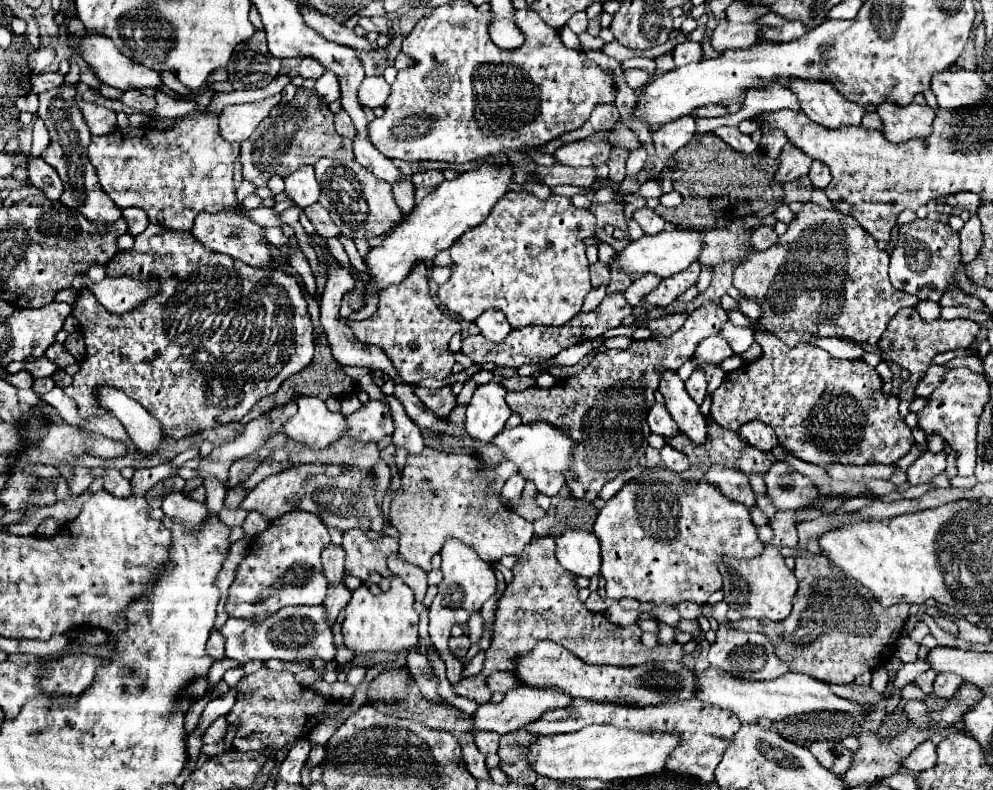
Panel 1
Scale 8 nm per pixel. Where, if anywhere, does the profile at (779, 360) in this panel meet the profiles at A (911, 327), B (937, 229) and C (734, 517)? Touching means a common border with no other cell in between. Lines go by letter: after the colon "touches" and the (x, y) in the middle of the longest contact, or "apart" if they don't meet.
A: touches (898, 407)
B: apart
C: apart

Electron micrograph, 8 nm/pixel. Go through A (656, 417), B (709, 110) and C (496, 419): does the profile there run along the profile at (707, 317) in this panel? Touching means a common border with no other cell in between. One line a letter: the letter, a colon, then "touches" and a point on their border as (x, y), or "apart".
A: touches (646, 418)
B: apart
C: touches (507, 402)

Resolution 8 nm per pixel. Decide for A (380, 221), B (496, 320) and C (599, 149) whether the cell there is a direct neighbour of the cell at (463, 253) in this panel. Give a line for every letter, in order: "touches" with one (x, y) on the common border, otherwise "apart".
A: apart
B: touches (498, 310)
C: apart

